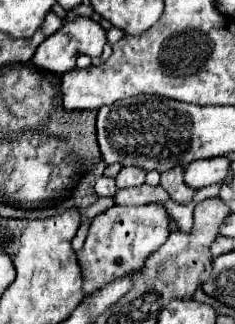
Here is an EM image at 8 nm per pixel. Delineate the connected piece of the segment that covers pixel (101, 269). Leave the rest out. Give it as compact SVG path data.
M161 202L141 204L141 206L123 206L115 204L103 214L93 218L87 240L83 248L77 252L79 264L83 268L83 290L91 294L101 288L107 280L123 276L131 270L143 268L145 258L155 252L171 234L171 214L165 210Z

